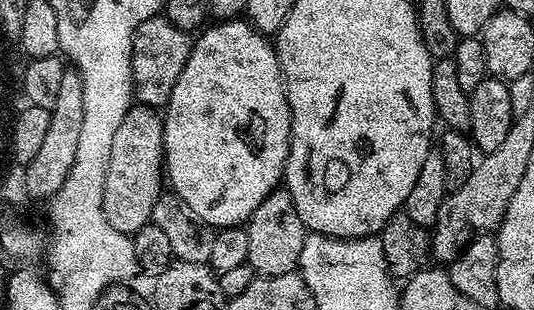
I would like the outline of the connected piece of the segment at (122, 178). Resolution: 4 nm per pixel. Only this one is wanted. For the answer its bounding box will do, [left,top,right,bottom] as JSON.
[104,104,164,235]

